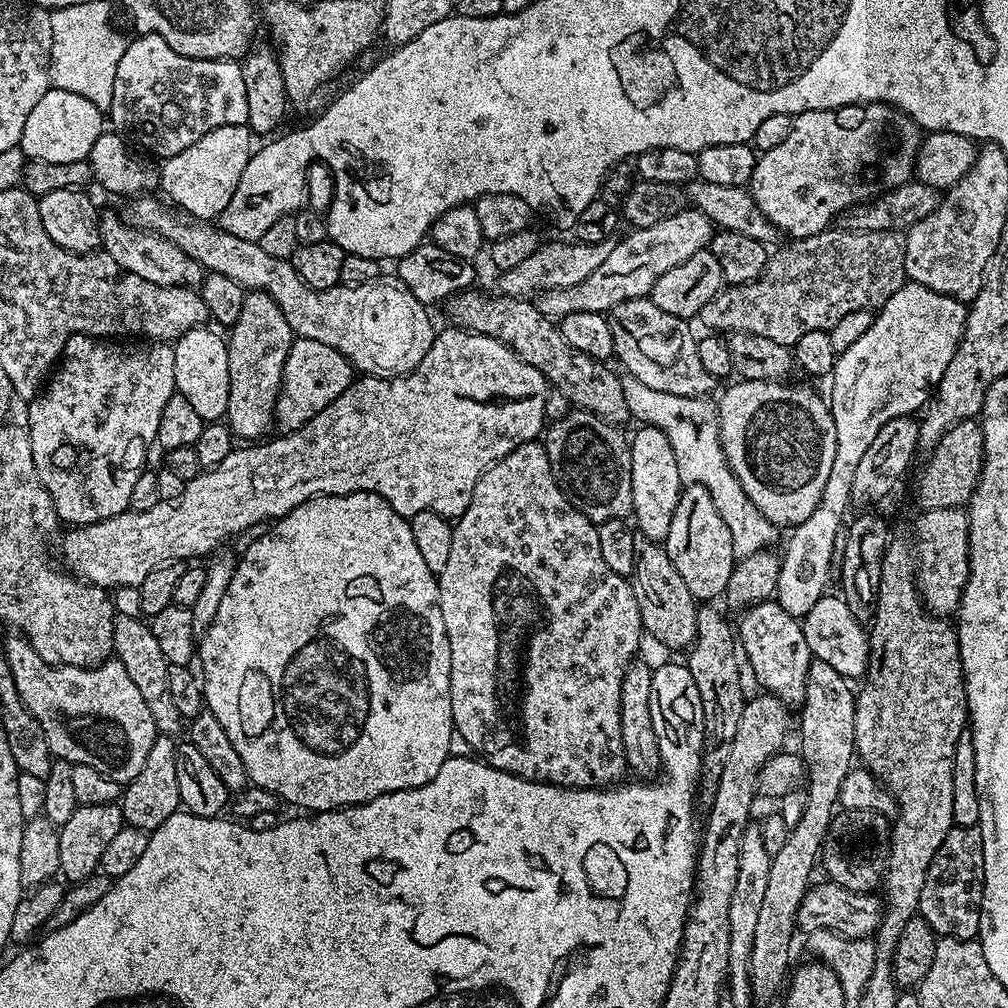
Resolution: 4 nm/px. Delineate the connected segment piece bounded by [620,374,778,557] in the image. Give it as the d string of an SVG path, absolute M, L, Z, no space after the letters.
M624 374L620 376L622 394L626 394L628 415L634 421L649 428L662 430L674 450L674 462L678 466L681 485L701 484L714 498L714 507L722 514L722 522L730 530L737 557L749 556L755 552L771 549L776 540L777 525L772 524L760 513L758 506L746 498L742 482L728 465L726 454L720 441L720 413L711 399L695 396L682 398L682 394L665 394L662 390L653 390L638 382L638 378Z

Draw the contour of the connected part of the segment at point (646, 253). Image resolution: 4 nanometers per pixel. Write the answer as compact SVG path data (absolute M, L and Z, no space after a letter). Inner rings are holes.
M691 206L683 208L681 212L674 214L674 218L666 218L662 222L654 222L654 226L629 231L630 234L625 240L622 238L616 240L614 250L610 250L610 254L606 254L606 262L602 262L602 266L598 266L598 270L594 270L594 274L590 274L590 278L578 282L578 286L566 286L564 290L539 293L534 300L535 306L546 317L563 318L566 314L575 312L607 314L614 306L627 300L645 299L651 293L654 282L658 282L658 278L662 278L662 274L666 274L666 270L674 270L674 266L686 262L686 258L690 258L690 254L705 251L711 245L713 231L714 225L706 218L706 214L702 214Z

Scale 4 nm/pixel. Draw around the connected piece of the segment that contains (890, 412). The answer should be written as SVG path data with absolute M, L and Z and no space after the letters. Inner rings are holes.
M906 282L889 298L880 305L875 313L870 330L850 346L850 350L839 353L836 365L832 367L830 383L832 383L832 396L830 407L834 418L834 462L830 465L830 478L826 478L826 487L822 490L822 498L818 498L818 506L806 522L795 525L791 529L792 537L788 545L782 548L780 557L780 573L776 587L775 601L784 607L786 612L797 619L807 617L818 602L829 591L828 579L834 576L832 559L838 556L838 541L842 536L842 529L849 515L848 504L853 503L852 483L854 473L862 454L866 454L870 442L878 438L878 430L886 426L899 416L912 416L919 413L927 405L930 393L940 383L942 374L946 374L946 366L950 366L950 358L954 358L954 350L958 350L958 342L964 333L968 310L965 301L956 300L946 294L938 294L921 284Z

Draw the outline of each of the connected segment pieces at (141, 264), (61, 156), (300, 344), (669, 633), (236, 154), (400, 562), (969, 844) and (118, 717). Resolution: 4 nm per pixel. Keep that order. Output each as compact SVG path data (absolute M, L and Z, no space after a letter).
M116 216L100 217L100 242L103 251L124 272L138 274L138 278L146 278L146 282L154 282L154 286L170 288L195 289L204 281L206 270L194 258L190 258L182 250L166 238L157 236L155 232L143 228L134 228L131 224Z
M49 87L48 92L42 94L38 106L30 110L30 118L26 118L26 126L22 126L18 147L29 161L66 163L88 160L91 147L105 131L105 113L94 106L94 102L82 98L82 94L70 94L70 90Z
M293 339L290 354L286 358L286 366L282 374L282 386L276 403L274 428L277 433L297 432L310 418L314 418L326 406L349 388L354 379L352 361L338 350L313 340Z
M636 535L634 538L634 570L630 583L638 598L643 631L649 636L658 638L658 642L666 642L666 646L670 649L687 649L692 639L696 637L698 601L690 594L686 582L682 582L678 570L674 570L674 562L670 562L663 543Z
M245 124L219 127L210 134L203 135L193 146L180 151L178 155L167 157L163 161L163 168L159 169L159 185L165 194L173 201L175 207L180 206L193 219L208 222L217 219L228 202L235 199L241 182L242 171L246 168L250 156L254 151L253 133Z
M351 492L345 496L315 496L306 502L302 502L294 510L271 525L269 532L264 532L244 553L239 553L236 561L236 569L230 578L230 586L226 586L226 594L219 603L218 614L215 615L213 624L203 634L198 644L198 664L202 673L202 687L204 689L204 702L207 711L222 722L222 730L234 742L234 750L238 750L238 758L242 758L242 766L246 766L246 774L249 781L255 787L272 792L281 801L288 804L297 804L300 808L308 808L309 813L333 812L336 808L351 808L354 804L365 804L374 798L378 798L387 792L405 792L407 788L417 788L434 778L438 770L442 770L442 762L446 762L450 755L450 738L454 734L452 726L452 707L450 706L450 642L446 638L446 622L442 622L442 610L440 609L440 585L437 573L426 566L418 546L414 542L412 525L405 517L400 516L392 509L390 502L383 500L373 492Z
M953 826L946 834L942 846L926 870L926 882L922 886L920 911L926 923L936 931L937 937L974 940L980 934L980 907L984 901L984 855L982 834L979 827L958 828Z
M12 634L2 644L2 651L8 659L10 674L14 674L14 686L18 686L16 697L22 698L26 710L42 726L42 734L55 759L94 766L94 770L121 786L138 778L138 770L142 770L158 733L142 693L120 660L109 658L94 668L48 664L38 658L19 634Z

